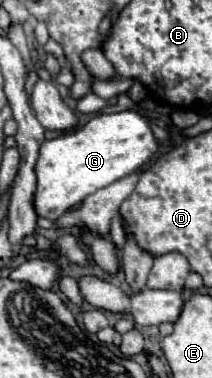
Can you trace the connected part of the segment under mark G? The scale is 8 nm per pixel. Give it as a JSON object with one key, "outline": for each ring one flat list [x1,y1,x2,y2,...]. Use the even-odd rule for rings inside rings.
{"outline":[[136,110,94,116,86,126,74,134,46,140,40,146,36,164,36,214,56,220,74,204,82,202,88,194,140,170,158,152,150,118]]}

